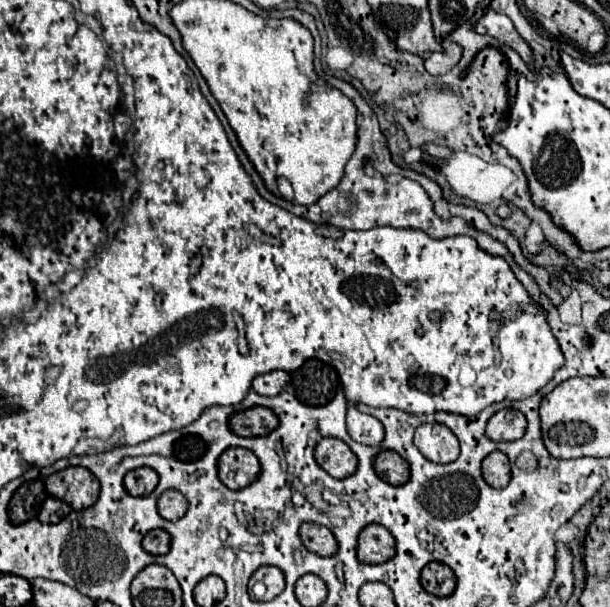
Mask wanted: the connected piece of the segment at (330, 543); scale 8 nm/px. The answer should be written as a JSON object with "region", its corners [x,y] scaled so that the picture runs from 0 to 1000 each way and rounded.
{"region":[[[497,860],[490,870],[490,883],[497,890],[497,900],[523,916],[543,916],[552,906],[552,890],[543,880],[539,870],[526,867],[526,863],[510,863],[510,860]]]}

